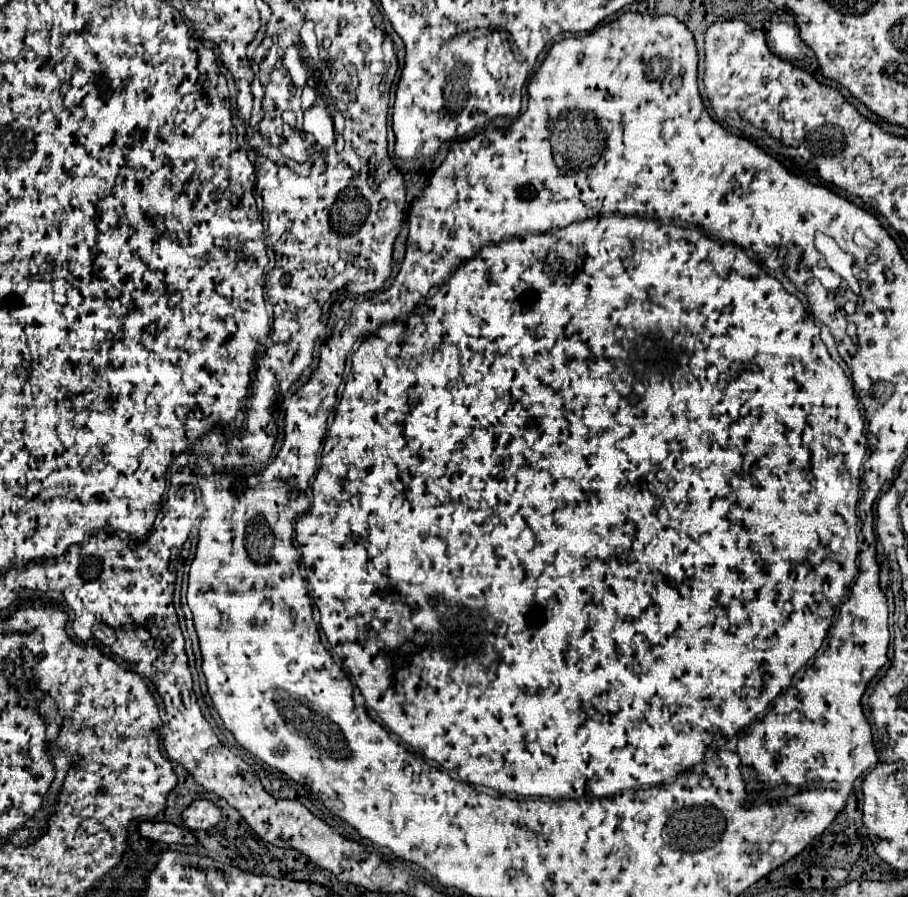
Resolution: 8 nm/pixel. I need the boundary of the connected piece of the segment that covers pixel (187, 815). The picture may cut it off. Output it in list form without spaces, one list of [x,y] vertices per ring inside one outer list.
[[[193,801],[185,811],[183,811],[183,825],[191,831],[197,829],[211,829],[219,823],[221,811],[215,803],[211,801]]]

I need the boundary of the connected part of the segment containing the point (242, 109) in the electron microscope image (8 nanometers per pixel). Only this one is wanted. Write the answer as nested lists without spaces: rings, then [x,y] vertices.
[[[241,89],[239,97],[237,97],[237,109],[239,109],[239,117],[241,117],[241,119],[245,121],[245,125],[247,125],[247,115],[249,115],[251,109],[253,109],[253,99],[251,99],[249,89]]]

